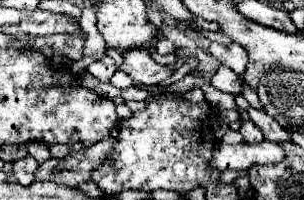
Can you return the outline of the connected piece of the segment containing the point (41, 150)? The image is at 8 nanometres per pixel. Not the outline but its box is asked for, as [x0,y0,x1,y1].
[27,143,51,163]

